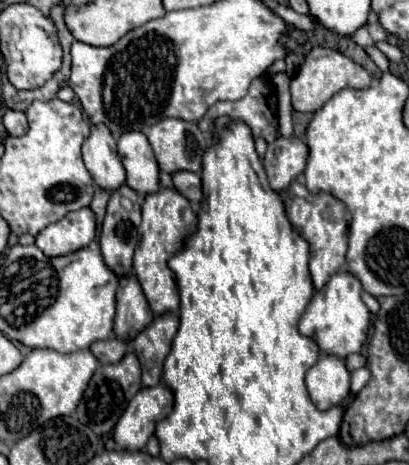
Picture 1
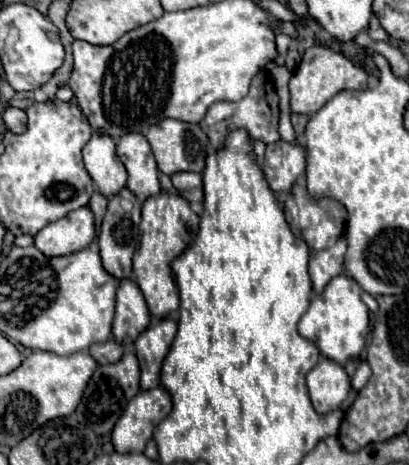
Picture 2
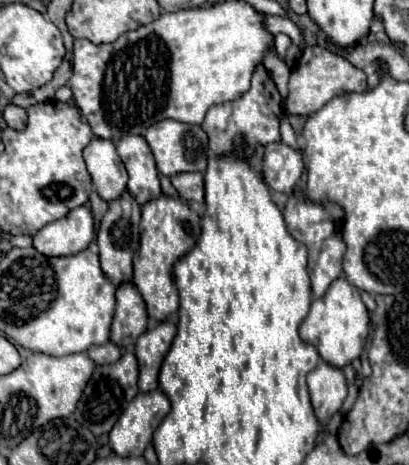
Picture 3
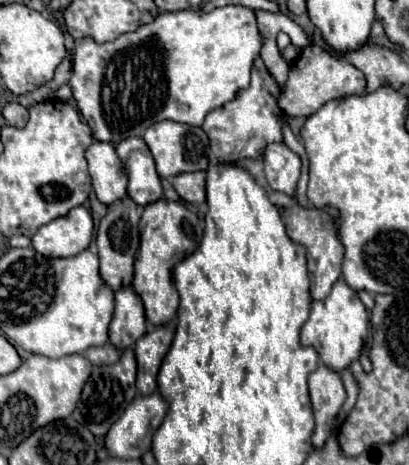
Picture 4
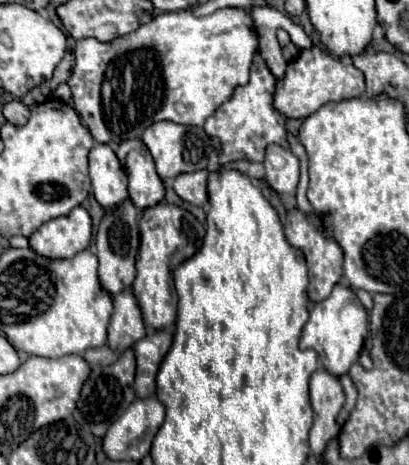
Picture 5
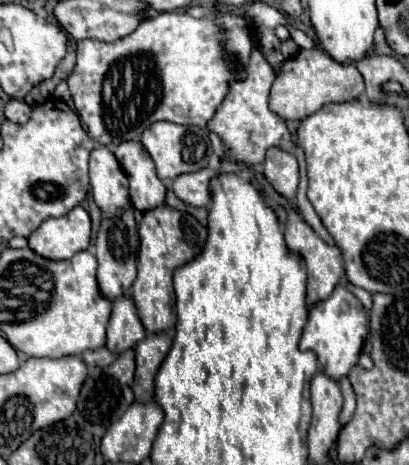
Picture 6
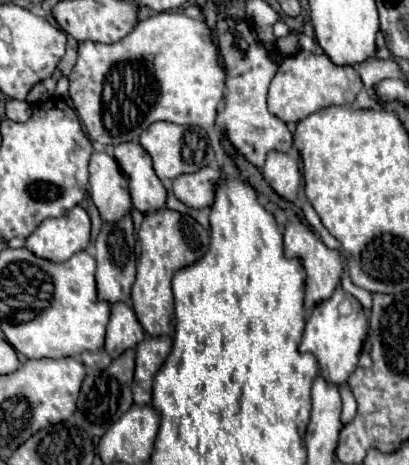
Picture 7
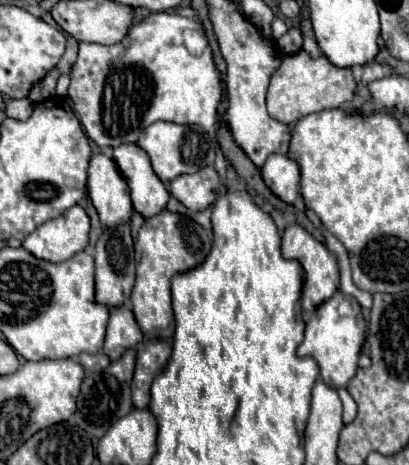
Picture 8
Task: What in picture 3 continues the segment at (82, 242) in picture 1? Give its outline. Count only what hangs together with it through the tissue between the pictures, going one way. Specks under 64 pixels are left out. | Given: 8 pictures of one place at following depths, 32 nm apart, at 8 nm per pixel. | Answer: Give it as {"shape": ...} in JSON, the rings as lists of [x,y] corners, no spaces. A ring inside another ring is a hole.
{"shape":[[[86,206],[74,208],[68,216],[46,224],[34,236],[34,248],[44,256],[70,256],[84,248],[94,238],[92,212]]]}

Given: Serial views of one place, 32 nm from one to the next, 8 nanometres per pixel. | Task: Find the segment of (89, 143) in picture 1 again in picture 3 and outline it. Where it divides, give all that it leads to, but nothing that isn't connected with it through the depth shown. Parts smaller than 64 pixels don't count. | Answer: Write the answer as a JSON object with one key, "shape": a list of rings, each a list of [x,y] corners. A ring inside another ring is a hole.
{"shape":[[[94,136],[92,142],[84,148],[84,160],[100,198],[108,202],[120,196],[120,192],[124,192],[128,174],[122,160],[116,154],[112,140]]]}

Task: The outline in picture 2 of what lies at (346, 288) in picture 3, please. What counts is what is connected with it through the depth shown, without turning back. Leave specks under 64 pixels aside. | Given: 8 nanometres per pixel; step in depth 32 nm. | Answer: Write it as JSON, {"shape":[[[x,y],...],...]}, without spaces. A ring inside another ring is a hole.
{"shape":[[[338,274],[330,280],[330,284],[324,288],[322,294],[316,294],[310,302],[310,308],[302,316],[298,324],[298,332],[312,340],[322,356],[332,358],[340,364],[344,364],[348,358],[354,358],[362,352],[366,344],[366,336],[370,332],[370,312],[366,304],[360,300],[362,288],[356,280],[352,280],[346,274]]]}

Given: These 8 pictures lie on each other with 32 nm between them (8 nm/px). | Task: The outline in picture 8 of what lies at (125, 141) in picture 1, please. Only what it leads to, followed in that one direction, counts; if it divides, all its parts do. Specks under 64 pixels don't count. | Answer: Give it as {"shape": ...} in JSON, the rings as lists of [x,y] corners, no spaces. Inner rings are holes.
{"shape":[[[120,144],[114,150],[114,160],[122,176],[128,180],[134,210],[138,210],[144,218],[162,212],[170,194],[162,180],[154,174],[148,154],[138,144]]]}

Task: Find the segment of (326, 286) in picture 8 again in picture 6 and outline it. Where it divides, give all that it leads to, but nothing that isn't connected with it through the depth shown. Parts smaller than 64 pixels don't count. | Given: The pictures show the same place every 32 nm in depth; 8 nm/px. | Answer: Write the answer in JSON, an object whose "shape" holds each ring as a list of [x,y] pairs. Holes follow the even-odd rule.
{"shape":[[[292,210],[286,218],[286,228],[284,228],[284,238],[286,244],[292,252],[300,252],[302,258],[306,260],[306,268],[308,268],[308,304],[316,304],[320,300],[326,300],[332,294],[332,288],[340,282],[340,278],[344,276],[344,260],[342,260],[342,252],[338,246],[330,246],[326,244],[314,230],[310,224],[306,224],[306,220],[302,218],[302,214],[298,210]]]}

